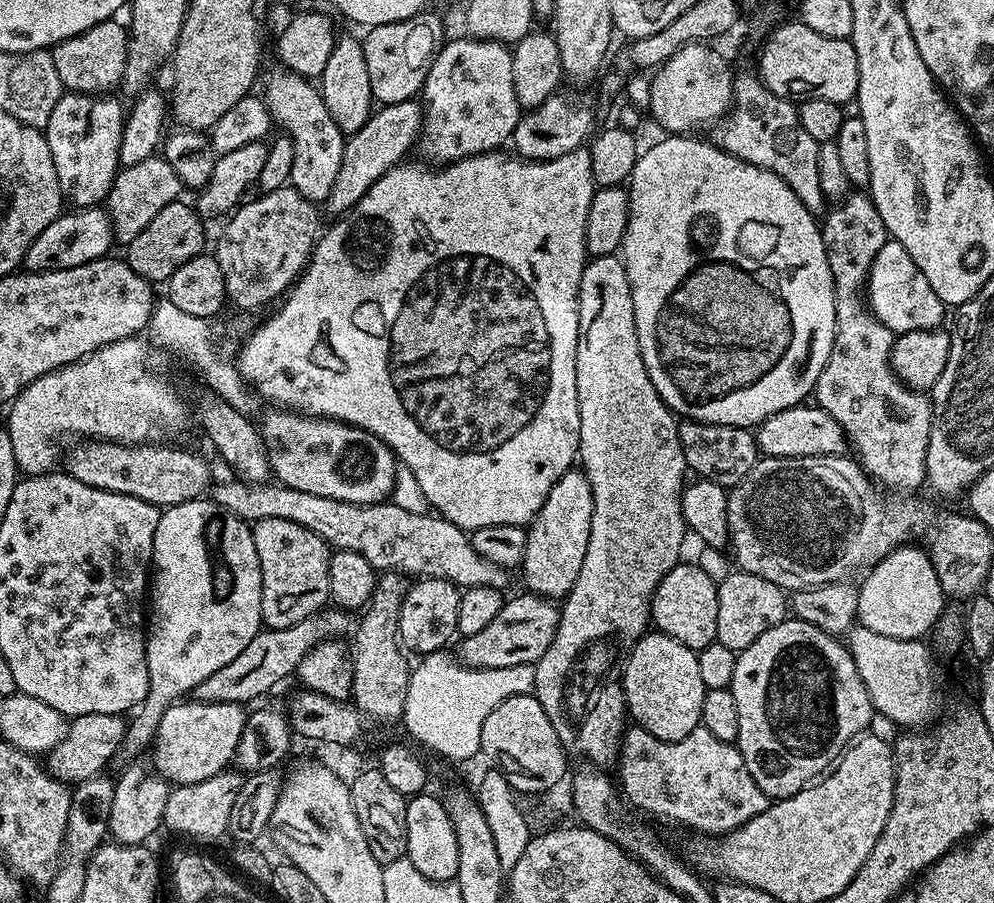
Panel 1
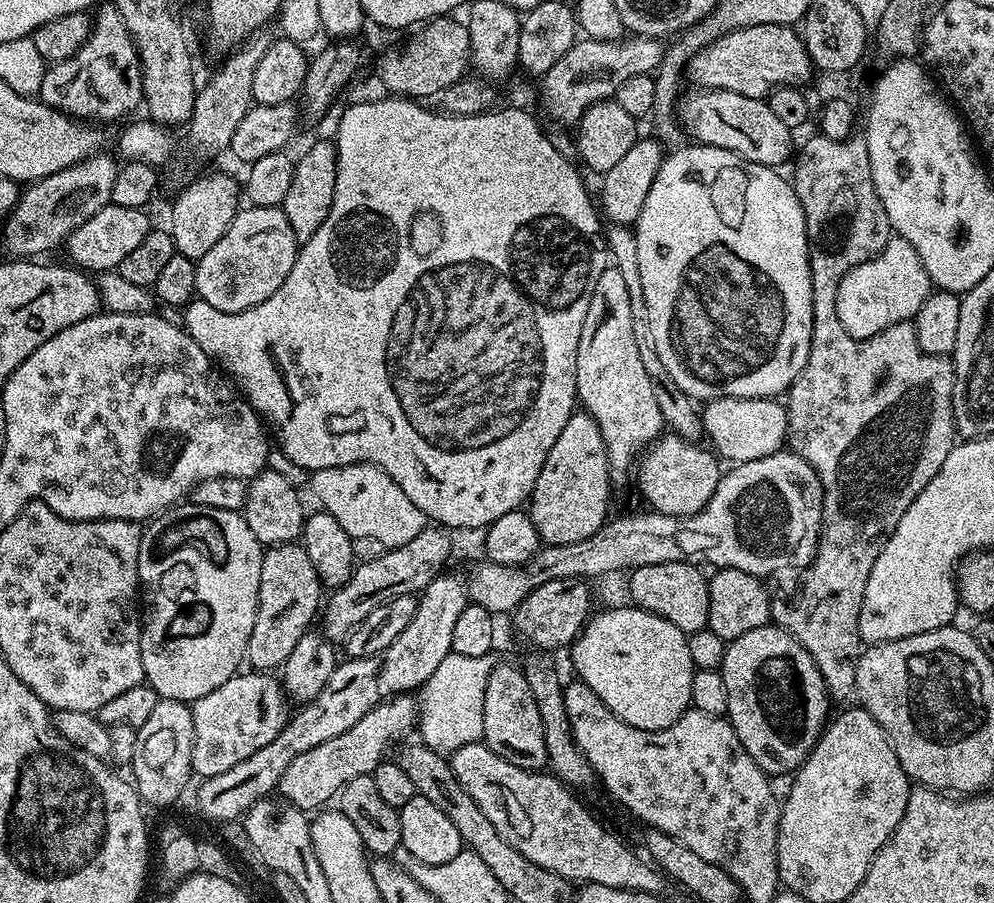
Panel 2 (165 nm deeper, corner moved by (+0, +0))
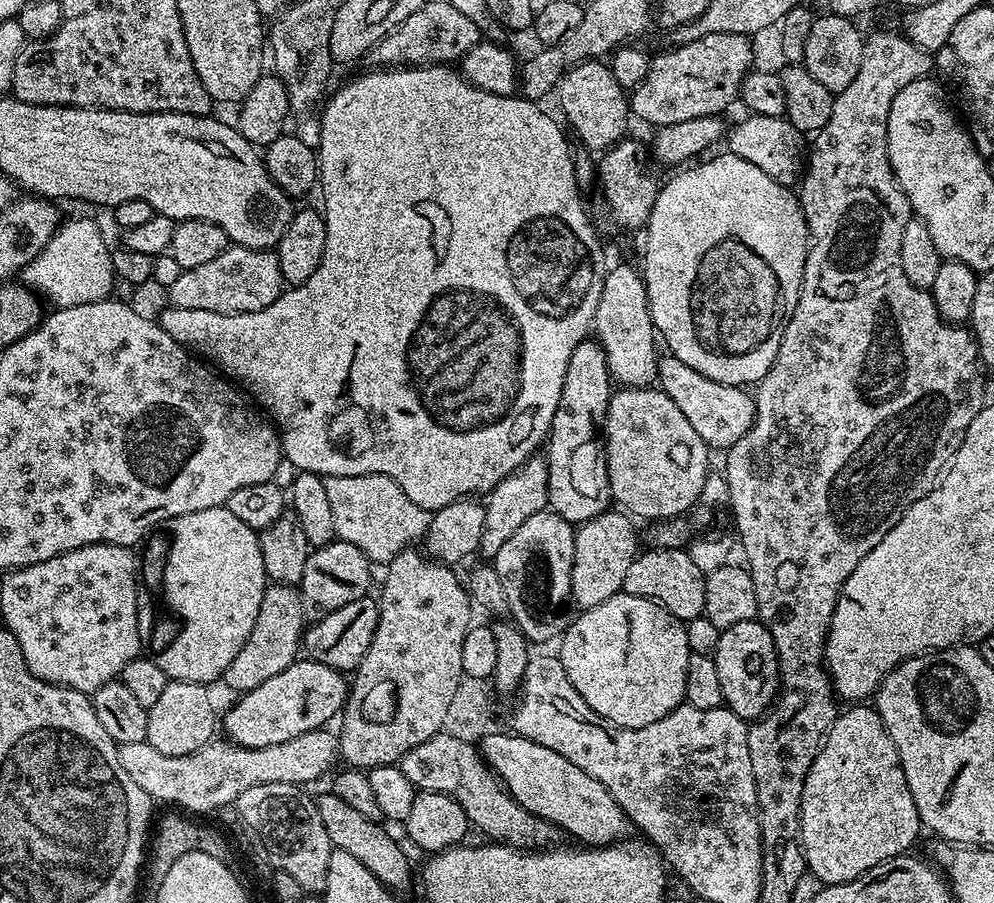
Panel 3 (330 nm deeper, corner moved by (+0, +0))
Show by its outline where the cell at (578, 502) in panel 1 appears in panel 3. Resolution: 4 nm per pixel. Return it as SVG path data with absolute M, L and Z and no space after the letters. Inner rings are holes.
M586 338L574 346L570 366L566 366L566 382L562 382L562 398L554 410L552 428L546 441L548 462L548 508L573 526L609 511L613 503L608 467L604 457L604 441L598 431L598 421L608 412L608 403L614 391L613 381L600 343Z

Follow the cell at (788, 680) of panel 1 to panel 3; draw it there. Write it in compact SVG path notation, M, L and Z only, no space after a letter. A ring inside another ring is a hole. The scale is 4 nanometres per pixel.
M759 619L738 622L720 633L714 653L724 704L745 722L751 722L773 707L780 687L780 669L776 667L774 642Z

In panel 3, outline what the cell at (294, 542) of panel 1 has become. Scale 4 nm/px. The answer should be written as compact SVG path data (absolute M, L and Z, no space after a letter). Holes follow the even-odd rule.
M269 583L264 590L262 606L258 606L254 630L250 630L250 638L246 638L242 650L234 654L234 662L226 666L222 684L233 688L236 694L243 694L254 690L254 686L262 686L262 682L274 678L274 674L282 674L282 670L296 663L301 655L305 627L306 613L299 587Z

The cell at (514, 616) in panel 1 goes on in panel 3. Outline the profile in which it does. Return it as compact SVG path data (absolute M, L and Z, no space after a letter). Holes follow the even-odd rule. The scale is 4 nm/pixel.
M609 510L598 514L598 518L590 518L575 529L570 600L573 605L577 604L577 609L593 608L622 591L626 582L626 570L630 570L630 562L634 562L638 555L631 522L633 523L623 511Z

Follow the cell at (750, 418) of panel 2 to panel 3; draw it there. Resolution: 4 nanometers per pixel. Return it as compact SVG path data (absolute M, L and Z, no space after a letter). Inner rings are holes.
M664 354L656 362L656 379L661 392L665 392L682 410L682 414L694 426L698 438L702 438L709 449L726 450L738 442L750 430L750 426L756 417L756 402L751 391L734 384L714 382L698 370L690 370L686 362L678 362L670 354Z

